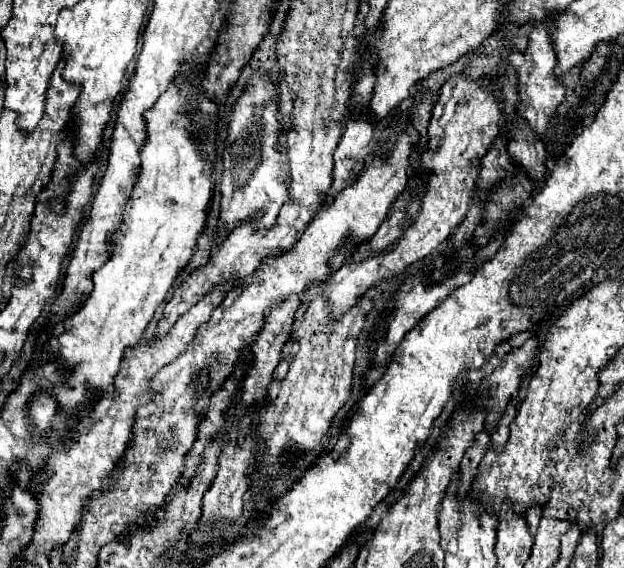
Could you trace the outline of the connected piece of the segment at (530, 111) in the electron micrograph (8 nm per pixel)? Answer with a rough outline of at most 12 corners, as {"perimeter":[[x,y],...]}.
{"perimeter":[[549,19],[535,23],[517,113],[539,135],[565,99]]}

